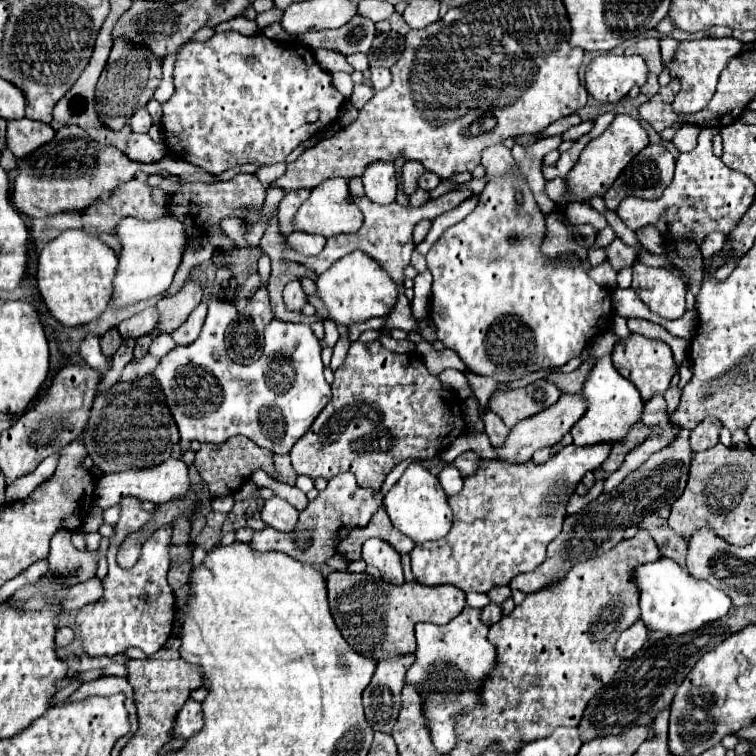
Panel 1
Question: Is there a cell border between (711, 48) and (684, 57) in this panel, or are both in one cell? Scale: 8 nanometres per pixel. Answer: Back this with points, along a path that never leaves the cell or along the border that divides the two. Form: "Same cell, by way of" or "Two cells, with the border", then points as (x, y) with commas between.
Same cell, by way of (700, 54)

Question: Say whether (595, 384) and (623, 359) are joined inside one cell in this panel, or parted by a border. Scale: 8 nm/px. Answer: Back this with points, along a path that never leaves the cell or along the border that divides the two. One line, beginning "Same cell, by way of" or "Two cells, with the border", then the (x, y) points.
Two cells, with the border (611, 355), (616, 371), (636, 386), (645, 402)

